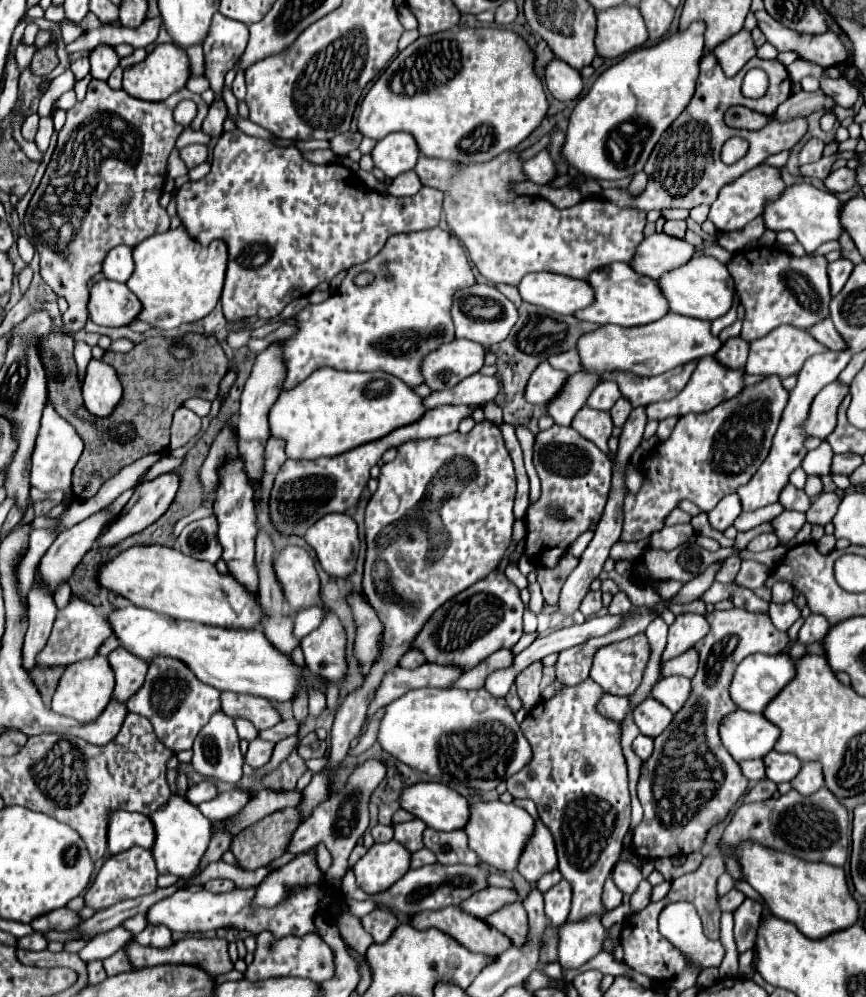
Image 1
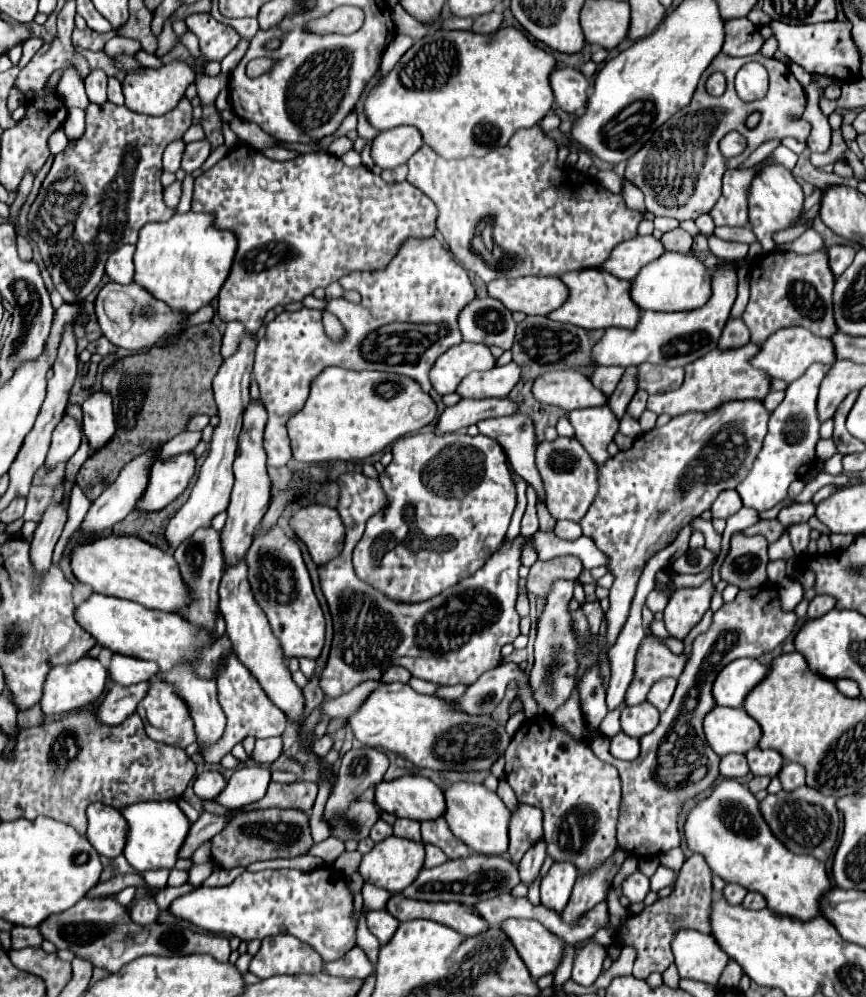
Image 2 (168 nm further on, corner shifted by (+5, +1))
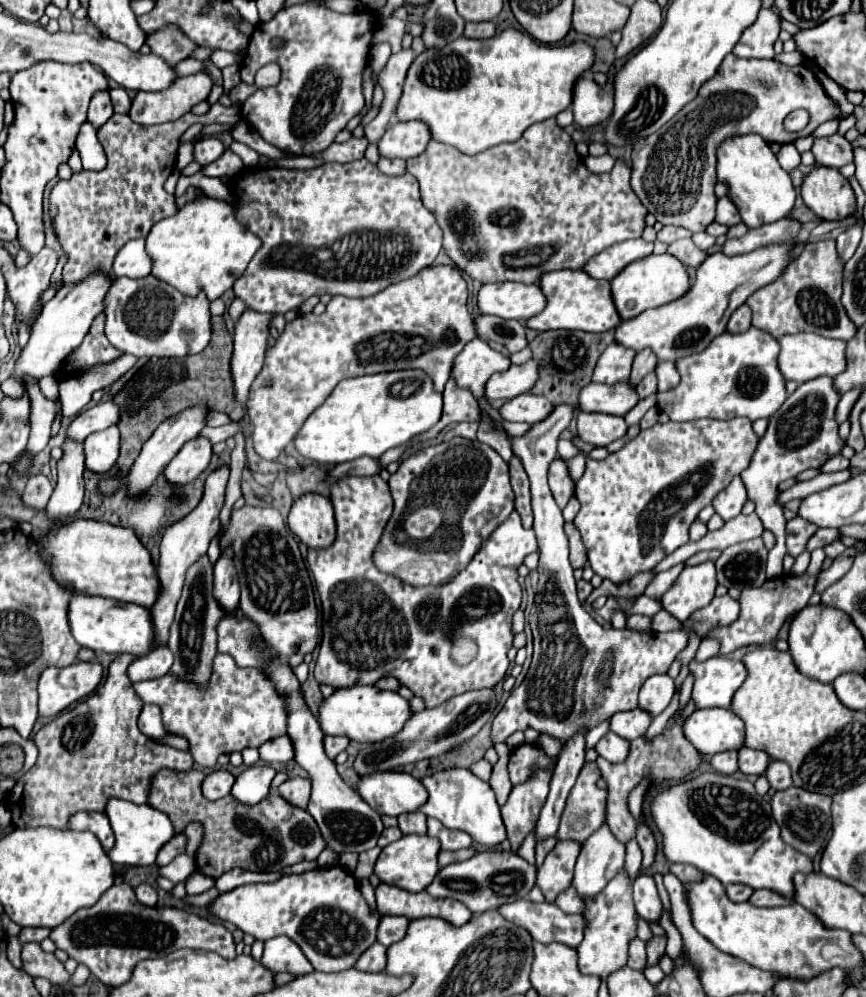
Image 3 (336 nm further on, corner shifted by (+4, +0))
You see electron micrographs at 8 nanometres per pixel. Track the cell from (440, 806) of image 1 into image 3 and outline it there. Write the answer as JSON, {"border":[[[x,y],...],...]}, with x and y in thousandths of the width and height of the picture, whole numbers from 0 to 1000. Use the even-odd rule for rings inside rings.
{"border":[[[434,774],[418,778],[413,796],[436,814],[462,818],[480,814],[494,802],[494,794],[483,780],[469,774]]]}

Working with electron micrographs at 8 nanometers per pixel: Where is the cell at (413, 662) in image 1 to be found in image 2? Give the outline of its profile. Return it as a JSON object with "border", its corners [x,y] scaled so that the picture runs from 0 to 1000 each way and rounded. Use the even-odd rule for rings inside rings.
{"border":[[[452,669],[440,681],[442,681],[445,685],[456,685],[456,683],[461,683],[461,685],[470,685],[470,683],[475,681],[475,677],[472,677],[472,673],[465,671],[465,669]]]}

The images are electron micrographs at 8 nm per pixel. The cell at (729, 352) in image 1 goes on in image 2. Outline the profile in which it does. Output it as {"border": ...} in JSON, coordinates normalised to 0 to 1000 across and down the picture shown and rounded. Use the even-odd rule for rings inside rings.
{"border":[[[844,318],[830,340],[830,350],[849,350],[865,344],[865,330],[856,318]]]}

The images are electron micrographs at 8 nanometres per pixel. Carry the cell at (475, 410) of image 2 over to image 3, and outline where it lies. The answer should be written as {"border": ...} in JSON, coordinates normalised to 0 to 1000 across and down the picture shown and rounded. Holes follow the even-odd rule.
{"border":[[[603,395],[603,397],[596,397],[580,405],[577,417],[587,423],[619,425],[626,419],[630,419],[630,415],[635,415],[635,411],[637,411],[637,405],[630,403],[630,399],[617,397],[617,395]]]}

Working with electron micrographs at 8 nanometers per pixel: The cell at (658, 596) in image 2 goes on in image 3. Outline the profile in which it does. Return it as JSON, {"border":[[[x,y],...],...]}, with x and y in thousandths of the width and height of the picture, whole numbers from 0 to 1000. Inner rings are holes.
{"border":[[[781,566],[778,570],[774,570],[769,574],[762,574],[755,580],[755,584],[753,584],[753,600],[760,600],[762,602],[774,592],[774,588],[781,584],[783,576],[788,574],[788,570],[790,570],[790,566]]]}

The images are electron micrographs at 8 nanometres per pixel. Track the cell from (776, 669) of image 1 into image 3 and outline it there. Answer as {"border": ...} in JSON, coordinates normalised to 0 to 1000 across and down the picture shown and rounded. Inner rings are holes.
{"border":[[[820,660],[815,664],[797,664],[801,676],[799,700],[806,710],[843,710],[850,692],[861,682],[861,668],[843,660]]]}

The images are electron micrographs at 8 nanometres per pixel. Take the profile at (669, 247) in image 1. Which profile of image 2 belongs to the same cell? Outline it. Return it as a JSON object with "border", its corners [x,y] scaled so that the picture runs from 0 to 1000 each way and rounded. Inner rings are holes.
{"border":[[[736,236],[726,242],[712,246],[708,250],[708,254],[703,256],[703,262],[699,262],[699,266],[694,266],[694,270],[715,280],[731,282],[740,268],[756,262],[766,254],[768,254],[768,250],[766,250],[763,242],[759,242],[754,236],[747,236],[747,238]]]}

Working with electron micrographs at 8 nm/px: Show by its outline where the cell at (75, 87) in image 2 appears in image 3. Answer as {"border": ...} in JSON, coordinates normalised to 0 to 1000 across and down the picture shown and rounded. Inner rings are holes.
{"border":[[[99,120],[92,126],[90,138],[88,138],[88,146],[95,158],[95,166],[98,171],[113,172],[118,171],[124,164],[124,158],[113,138],[111,138],[111,130],[109,126]]]}

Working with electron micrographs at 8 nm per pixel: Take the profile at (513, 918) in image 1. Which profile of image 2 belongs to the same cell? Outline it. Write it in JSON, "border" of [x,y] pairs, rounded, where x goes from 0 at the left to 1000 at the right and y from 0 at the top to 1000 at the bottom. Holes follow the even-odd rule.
{"border":[[[588,922],[579,928],[579,932],[597,950],[615,982],[641,976],[652,954],[652,946],[643,938],[634,936],[620,924],[602,922]]]}

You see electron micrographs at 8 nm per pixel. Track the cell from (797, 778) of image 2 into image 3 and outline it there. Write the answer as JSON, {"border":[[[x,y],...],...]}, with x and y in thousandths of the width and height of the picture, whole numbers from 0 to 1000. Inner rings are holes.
{"border":[[[891,762],[885,772],[885,780],[894,792],[908,792],[915,788],[915,772],[908,764]]]}

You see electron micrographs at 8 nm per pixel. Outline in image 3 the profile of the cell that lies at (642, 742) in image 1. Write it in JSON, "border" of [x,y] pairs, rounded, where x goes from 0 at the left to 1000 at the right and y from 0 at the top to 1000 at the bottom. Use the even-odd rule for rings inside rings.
{"border":[[[702,734],[702,736],[688,746],[688,754],[691,754],[695,760],[714,766],[714,764],[721,764],[721,762],[725,760],[725,756],[727,756],[727,744],[723,744],[721,740],[716,740],[716,738],[709,736],[709,734]]]}

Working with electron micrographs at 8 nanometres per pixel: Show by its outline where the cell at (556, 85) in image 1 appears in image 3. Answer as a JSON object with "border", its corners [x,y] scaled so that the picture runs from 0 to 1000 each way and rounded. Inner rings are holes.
{"border":[[[667,78],[661,92],[661,110],[663,110],[663,122],[667,126],[686,126],[693,122],[700,122],[704,116],[707,96],[700,94],[684,78]]]}

